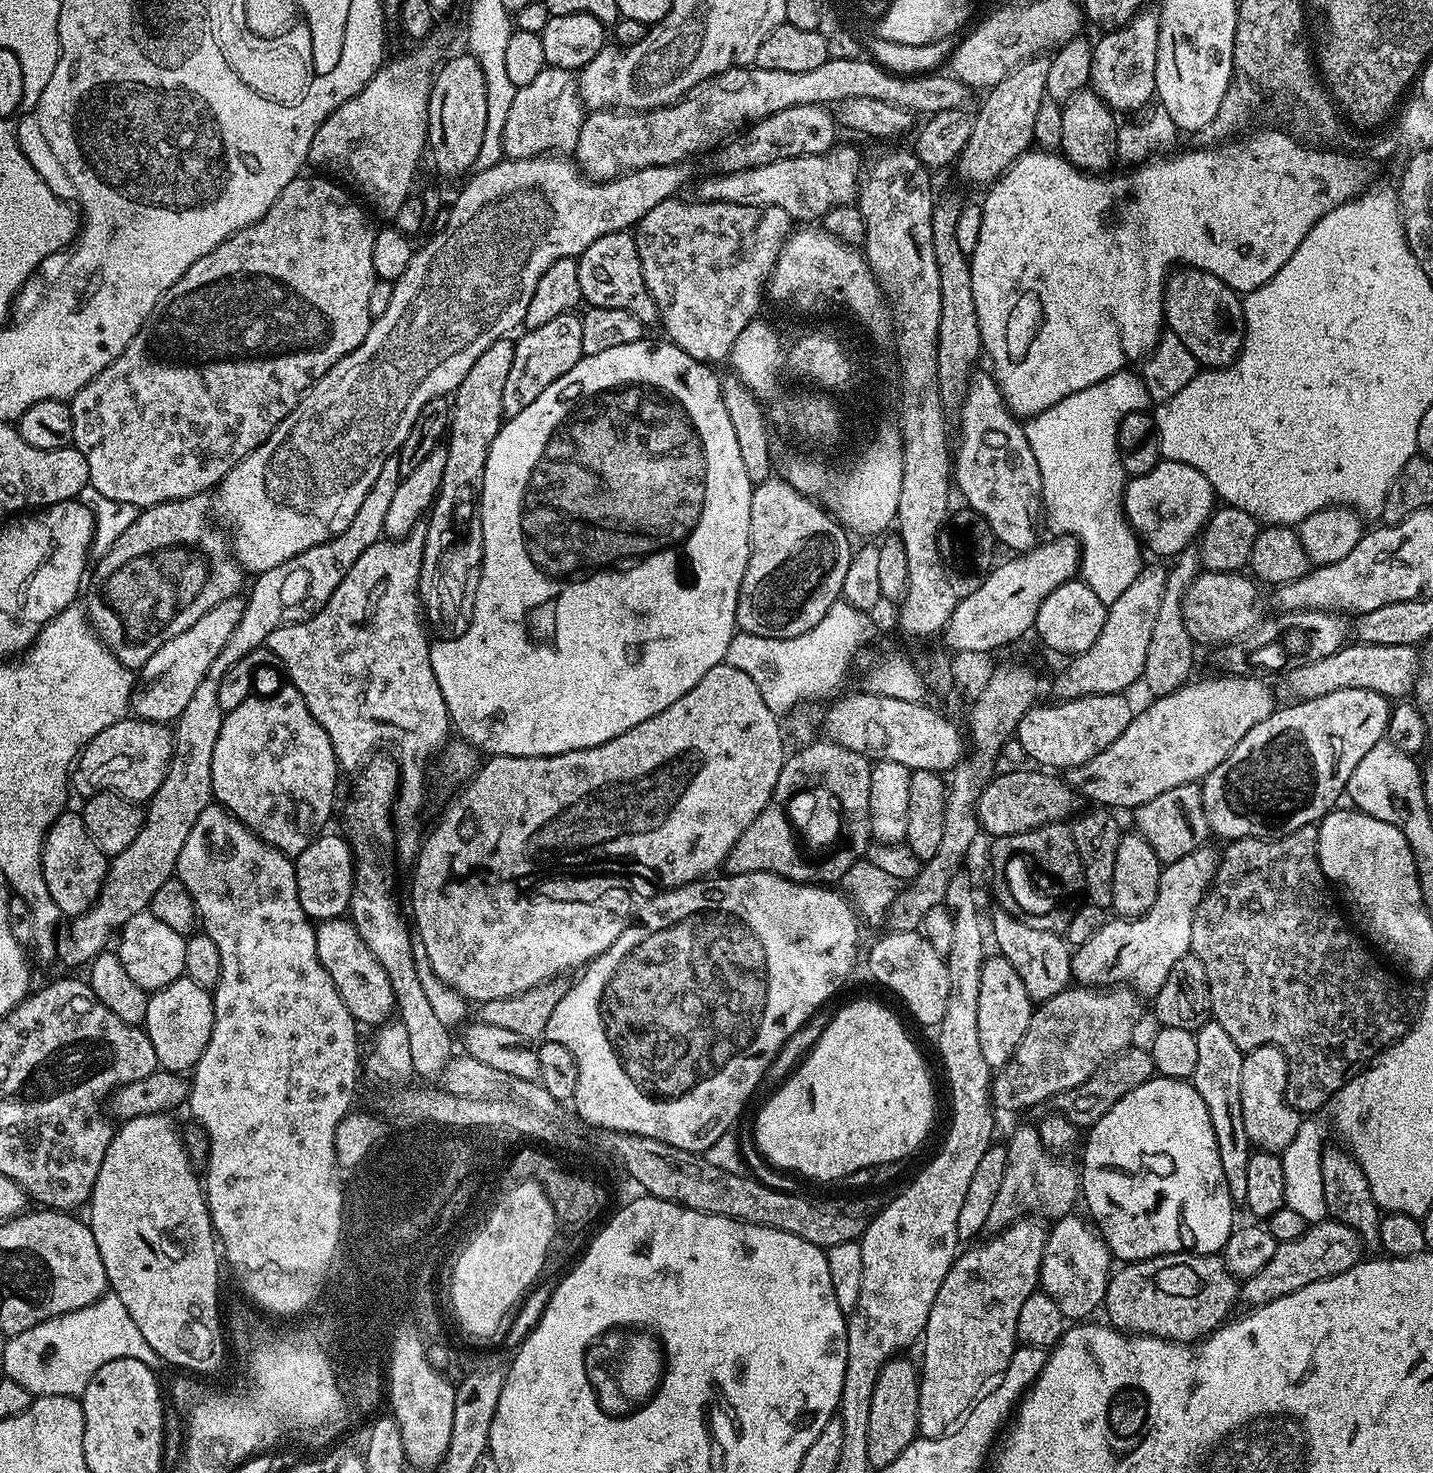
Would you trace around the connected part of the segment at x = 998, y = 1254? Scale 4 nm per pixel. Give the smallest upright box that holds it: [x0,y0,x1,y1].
[918,1218,1048,1436]

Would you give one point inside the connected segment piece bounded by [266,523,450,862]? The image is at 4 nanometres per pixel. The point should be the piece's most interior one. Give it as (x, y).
(362, 662)

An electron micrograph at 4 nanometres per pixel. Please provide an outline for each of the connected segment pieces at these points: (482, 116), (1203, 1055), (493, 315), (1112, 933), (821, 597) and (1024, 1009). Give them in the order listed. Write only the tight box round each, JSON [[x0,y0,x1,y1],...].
[[427,54,486,176],[1190,1018,1253,1202],[218,154,688,574],[1073,846,1217,998],[736,474,854,640],[978,954,1034,1070]]

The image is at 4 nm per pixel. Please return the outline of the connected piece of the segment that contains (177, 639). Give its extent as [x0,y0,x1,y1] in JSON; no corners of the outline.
[130,595,245,725]

